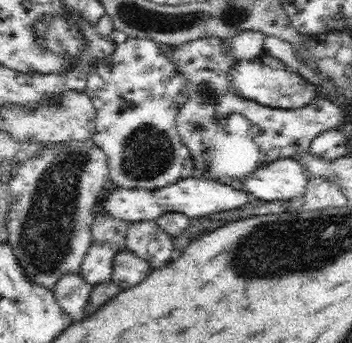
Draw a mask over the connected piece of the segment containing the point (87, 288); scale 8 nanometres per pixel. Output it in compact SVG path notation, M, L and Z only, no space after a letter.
M71 272L62 275L53 288L58 304L66 311L73 321L87 317L84 309L89 301L89 296L94 285L87 282L79 274Z

